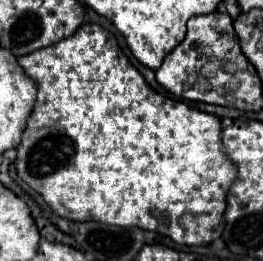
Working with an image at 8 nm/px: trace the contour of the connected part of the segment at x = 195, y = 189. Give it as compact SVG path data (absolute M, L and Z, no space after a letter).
M96 23L82 25L72 37L62 39L60 43L48 45L40 51L32 51L32 55L24 55L18 59L24 71L36 79L38 83L38 101L36 107L28 119L26 131L22 135L22 143L18 145L18 159L16 159L16 171L22 181L26 181L34 191L38 191L44 201L64 219L70 221L98 221L118 227L140 227L146 231L154 231L160 235L170 237L172 241L180 245L208 245L214 239L218 239L224 231L224 211L226 211L226 195L228 187L236 179L236 165L228 159L228 155L222 149L222 121L220 117L212 113L202 113L198 109L192 109L184 101L176 97L164 97L156 93L142 77L142 73L130 63L130 59L124 55L120 57L120 47L116 37L102 29Z

